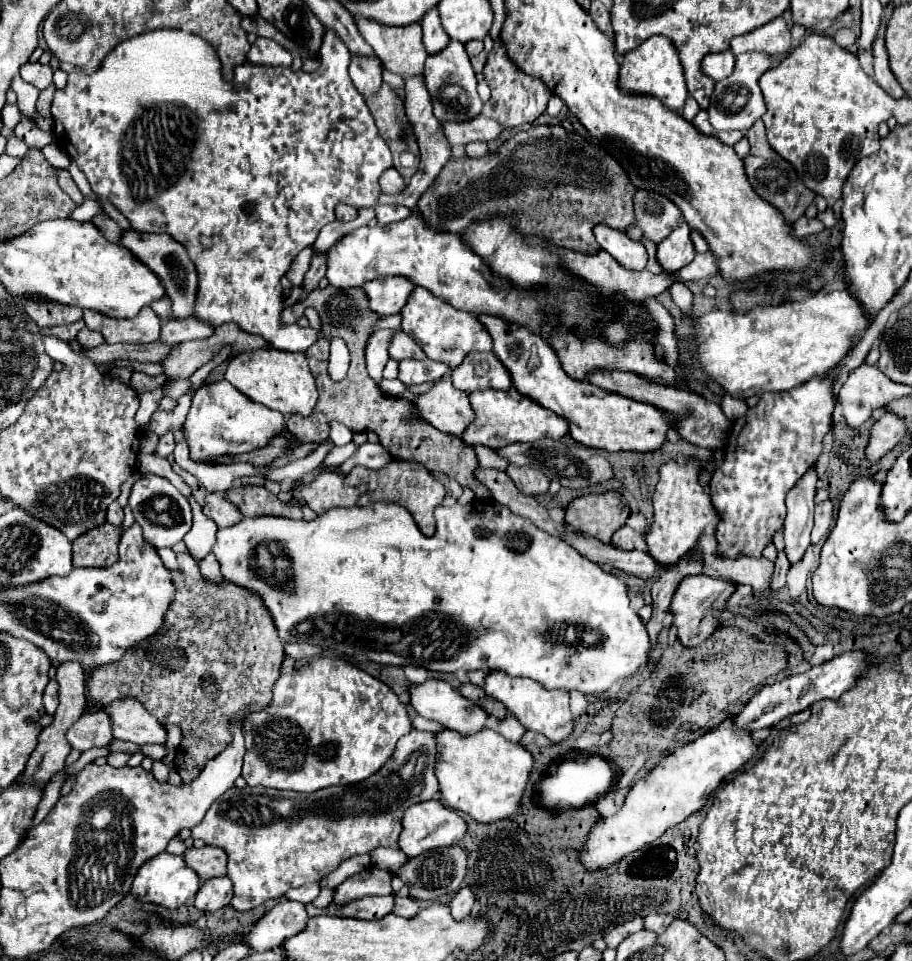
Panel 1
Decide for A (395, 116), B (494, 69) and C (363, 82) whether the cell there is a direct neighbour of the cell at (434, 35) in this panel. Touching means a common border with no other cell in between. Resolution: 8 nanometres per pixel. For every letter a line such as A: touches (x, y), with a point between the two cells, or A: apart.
A: apart
B: apart
C: apart

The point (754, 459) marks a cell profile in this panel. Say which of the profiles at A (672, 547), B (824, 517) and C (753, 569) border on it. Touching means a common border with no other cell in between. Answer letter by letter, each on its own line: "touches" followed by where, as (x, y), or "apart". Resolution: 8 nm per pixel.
A: touches (714, 507)
B: apart
C: touches (730, 556)

